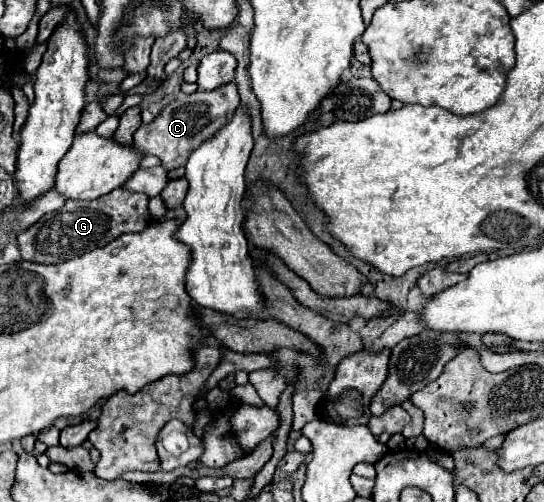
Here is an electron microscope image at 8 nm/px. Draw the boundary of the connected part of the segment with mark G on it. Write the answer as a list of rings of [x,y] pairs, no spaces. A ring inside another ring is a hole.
[[[117,188],[91,202],[67,200],[65,208],[59,208],[55,214],[39,220],[29,230],[17,236],[21,256],[23,260],[31,262],[57,264],[69,258],[77,258],[85,252],[91,252],[93,248],[105,246],[115,238],[119,238],[121,234],[143,232],[151,222],[147,202],[149,202],[147,196],[135,192],[123,192],[123,188]]]

